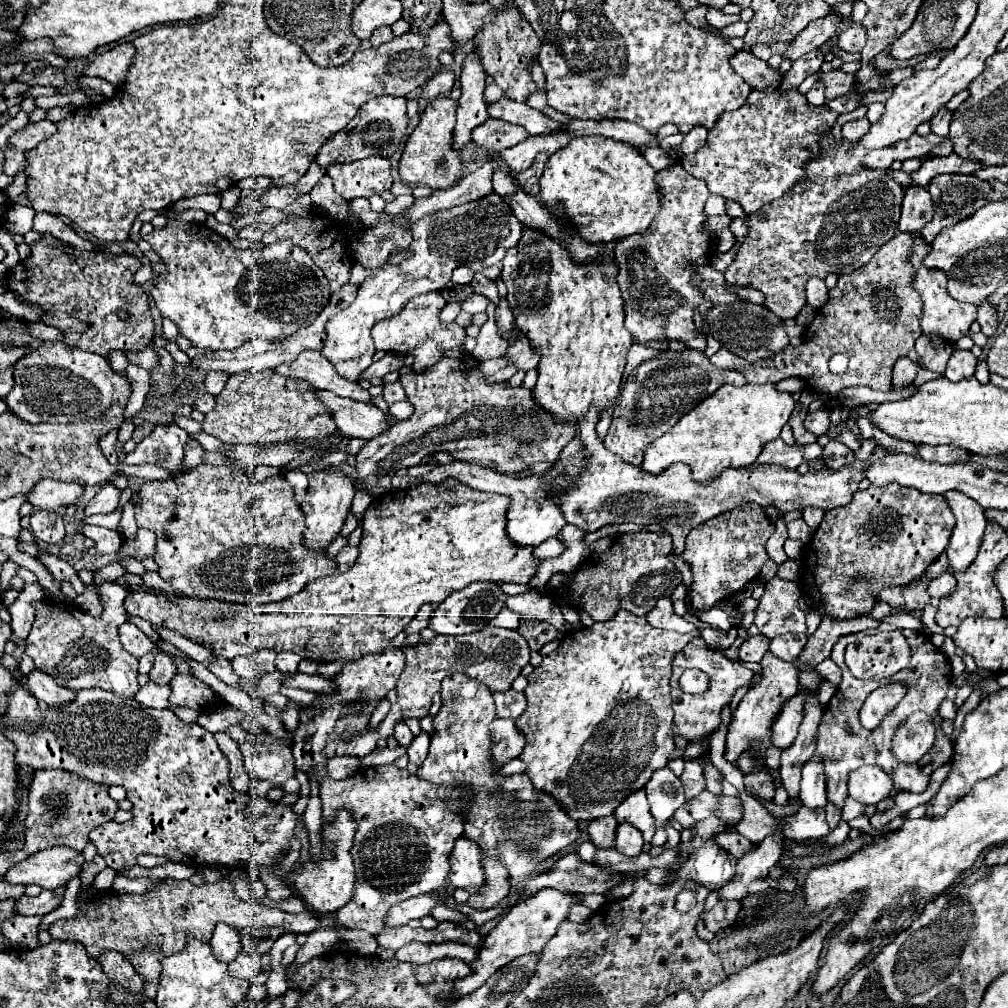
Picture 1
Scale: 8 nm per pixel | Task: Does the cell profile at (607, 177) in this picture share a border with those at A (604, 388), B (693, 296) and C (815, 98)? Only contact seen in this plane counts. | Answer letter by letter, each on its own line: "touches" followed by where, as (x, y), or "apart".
A: touches (605, 242)
B: touches (655, 216)
C: apart

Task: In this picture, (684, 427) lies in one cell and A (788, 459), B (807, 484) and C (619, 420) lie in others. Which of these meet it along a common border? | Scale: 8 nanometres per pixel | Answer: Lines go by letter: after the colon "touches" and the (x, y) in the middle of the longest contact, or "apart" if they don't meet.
A: touches (763, 447)
B: touches (691, 470)
C: touches (686, 413)

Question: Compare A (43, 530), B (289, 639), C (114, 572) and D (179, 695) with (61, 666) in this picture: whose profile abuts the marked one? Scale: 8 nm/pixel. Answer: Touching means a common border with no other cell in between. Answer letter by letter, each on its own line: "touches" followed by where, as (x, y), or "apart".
A: apart
B: touches (123, 602)
C: touches (108, 581)
D: apart

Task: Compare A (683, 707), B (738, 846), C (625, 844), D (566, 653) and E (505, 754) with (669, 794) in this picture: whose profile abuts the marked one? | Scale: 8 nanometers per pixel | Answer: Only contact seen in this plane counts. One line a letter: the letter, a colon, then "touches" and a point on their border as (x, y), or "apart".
A: apart
B: apart
C: apart
D: touches (652, 773)
E: apart

